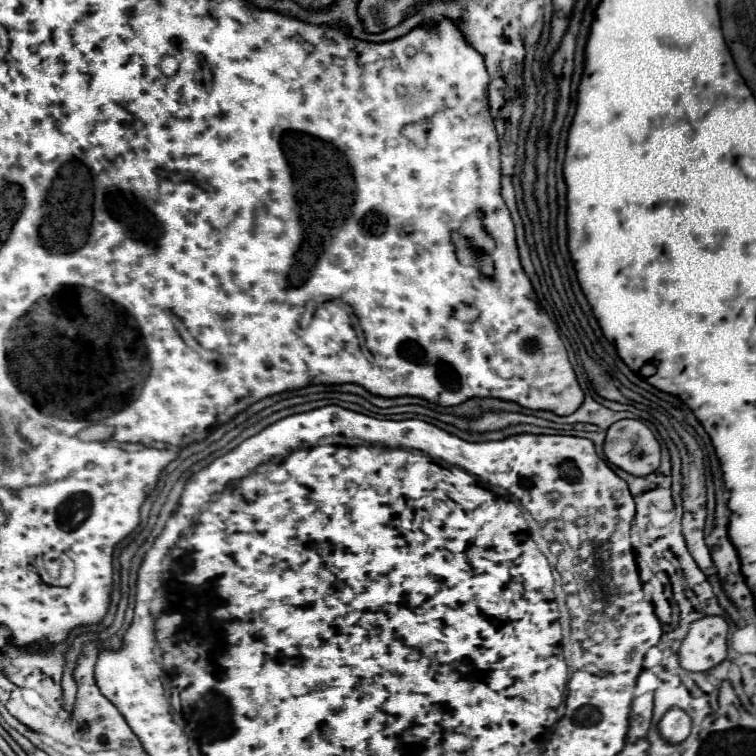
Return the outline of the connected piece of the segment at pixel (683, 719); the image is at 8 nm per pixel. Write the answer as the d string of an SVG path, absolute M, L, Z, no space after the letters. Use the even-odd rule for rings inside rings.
M671 709L665 713L665 717L659 721L659 731L667 741L683 741L689 735L691 729L691 717L681 709Z

